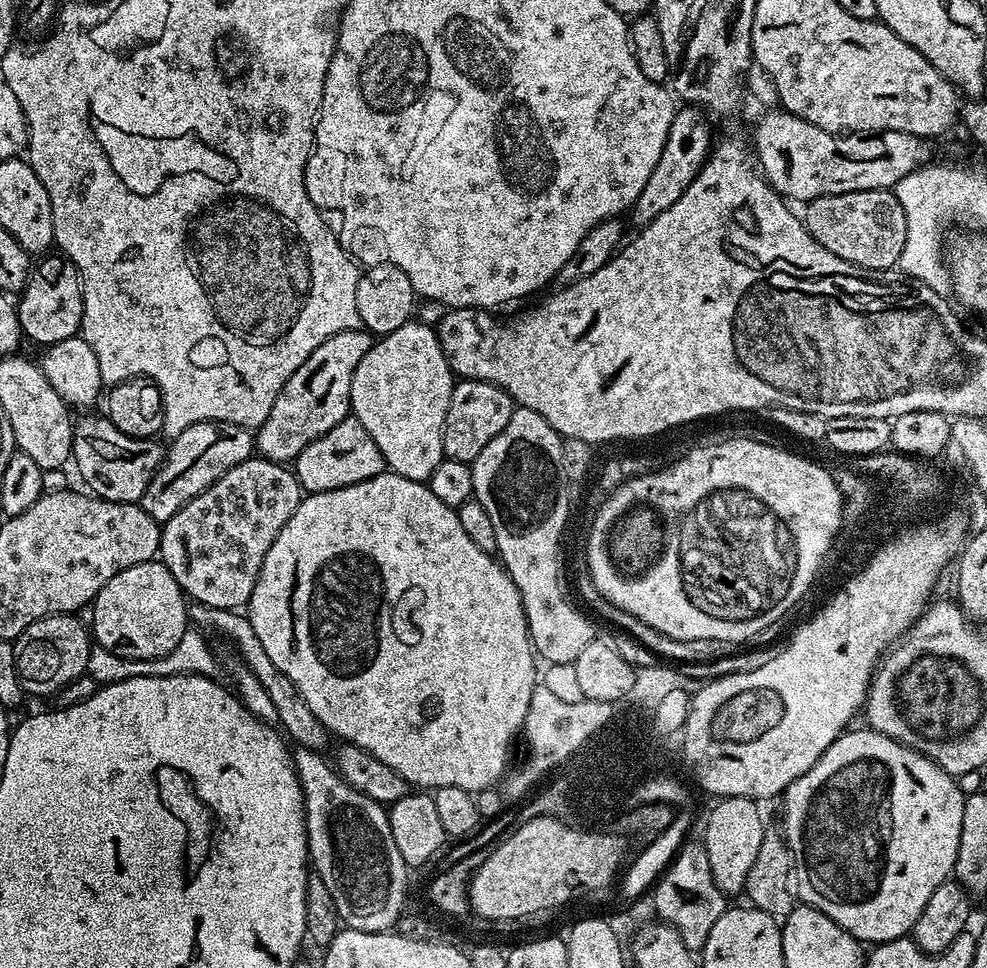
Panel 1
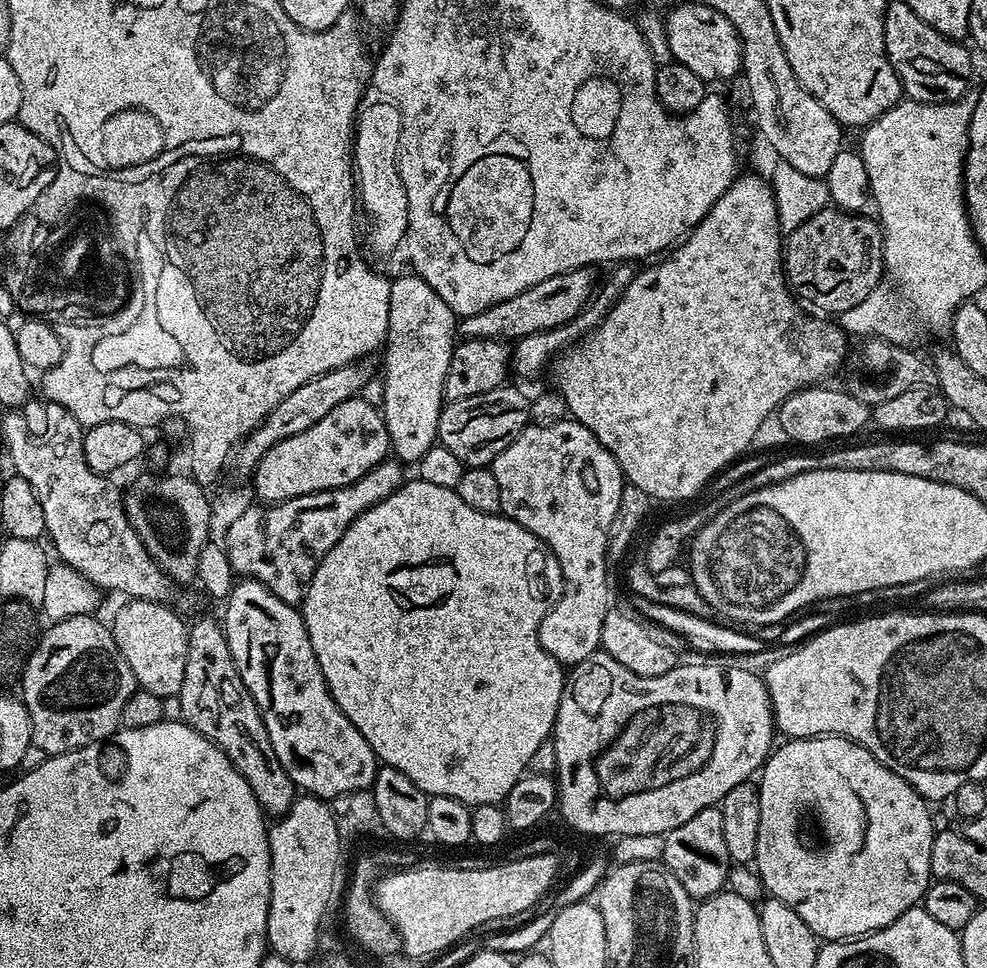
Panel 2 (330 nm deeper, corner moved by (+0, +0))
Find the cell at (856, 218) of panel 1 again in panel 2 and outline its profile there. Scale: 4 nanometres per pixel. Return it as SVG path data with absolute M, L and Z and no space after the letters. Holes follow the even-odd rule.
M825 206L820 212L815 212L809 220L802 222L802 226L798 226L794 231L787 233L786 237L791 241L791 252L788 254L789 261L787 262L784 275L793 293L803 303L818 306L821 313L828 314L828 312L834 312L834 314L841 314L844 311L850 310L851 307L858 306L874 290L884 275L884 233L879 223L873 217L871 220L870 217L862 215L864 214L853 214L851 211L837 210L835 207Z

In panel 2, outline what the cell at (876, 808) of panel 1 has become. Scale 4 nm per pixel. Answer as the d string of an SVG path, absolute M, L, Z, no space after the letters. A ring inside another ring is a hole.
M846 736L792 738L784 743L788 744L782 745L780 749L777 747L765 760L758 776L760 821L754 868L759 873L762 884L775 899L793 908L798 918L802 918L802 922L806 922L806 926L810 926L814 935L824 942L851 940L890 926L890 922L894 922L899 916L906 914L906 910L917 907L923 901L924 893L934 880L930 862L934 827L932 828L932 816L928 813L929 801L913 790L898 774L894 774L894 770L878 762L874 754L870 754L862 745L856 744Z

